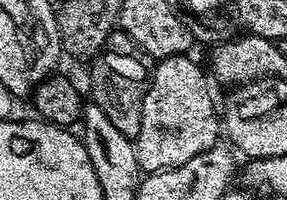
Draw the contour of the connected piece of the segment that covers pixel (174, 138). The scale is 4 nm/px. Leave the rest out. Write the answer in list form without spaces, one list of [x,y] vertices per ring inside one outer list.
[[[177,54],[157,59],[153,67],[150,87],[144,96],[140,132],[133,139],[135,154],[143,171],[171,170],[180,164],[188,164],[192,156],[200,156],[200,152],[219,145],[220,110],[214,107],[207,71],[202,71],[192,59]]]

